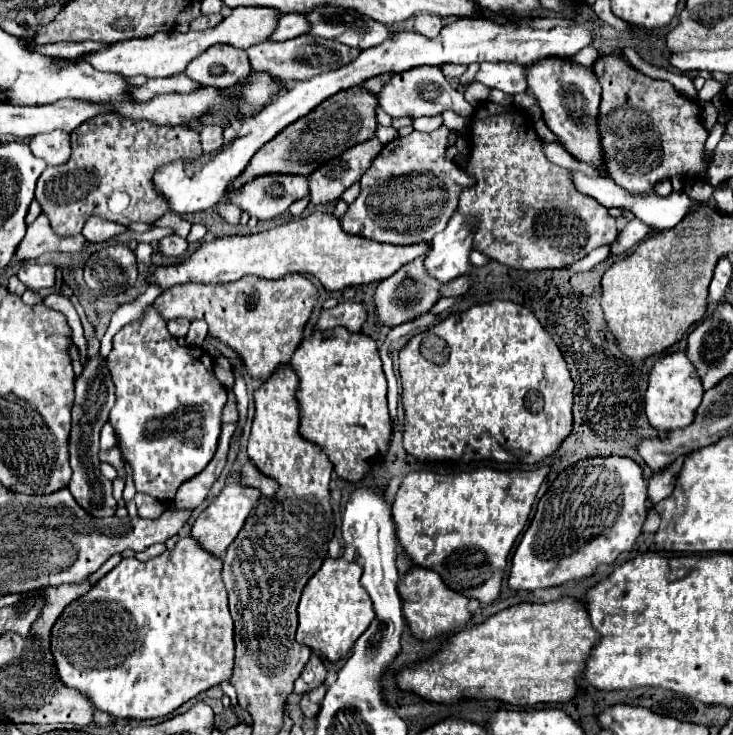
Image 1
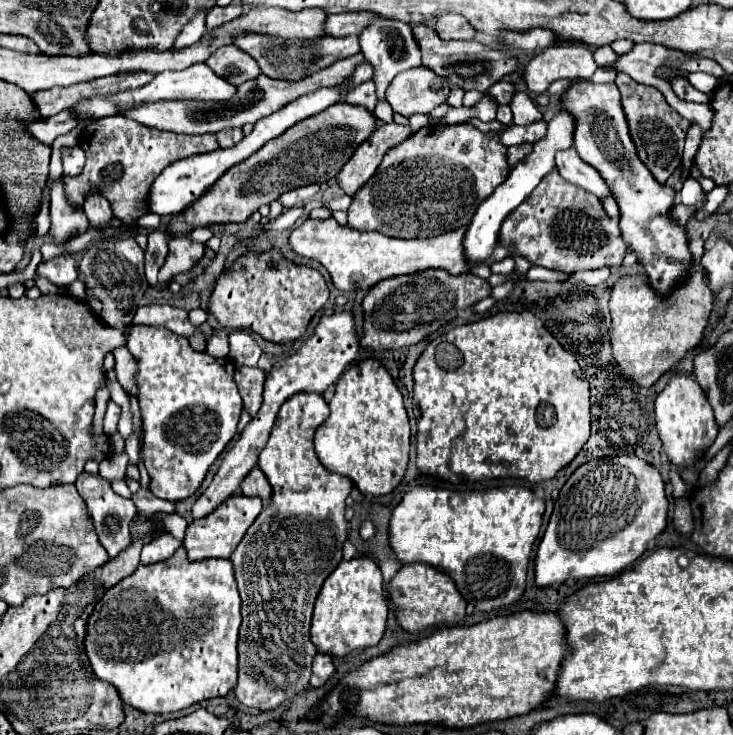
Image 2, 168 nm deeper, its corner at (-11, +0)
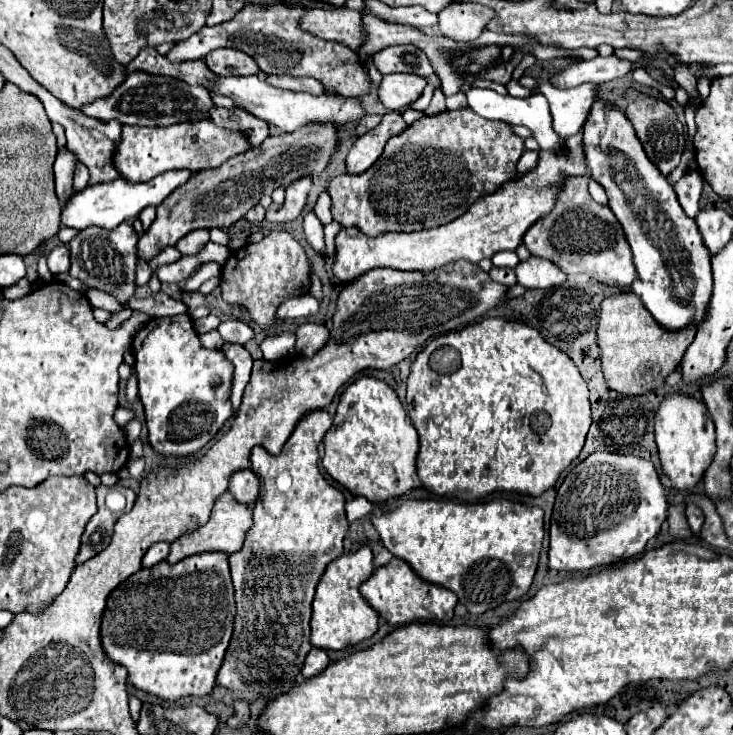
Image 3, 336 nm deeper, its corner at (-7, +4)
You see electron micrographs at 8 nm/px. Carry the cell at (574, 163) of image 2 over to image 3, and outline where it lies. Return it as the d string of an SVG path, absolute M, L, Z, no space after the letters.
M471 88L465 92L467 96L467 106L479 114L481 118L487 120L501 120L507 124L519 124L519 126L527 126L533 134L535 140L539 142L541 150L557 150L561 144L561 138L555 134L553 126L551 126L551 112L549 112L549 102L541 92L533 92L529 98L513 98L509 94L497 94L493 90L487 88Z

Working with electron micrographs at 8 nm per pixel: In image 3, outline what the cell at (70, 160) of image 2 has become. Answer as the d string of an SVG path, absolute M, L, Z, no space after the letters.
M79 162L77 170L75 170L75 178L73 178L73 186L75 190L83 190L89 184L89 170Z

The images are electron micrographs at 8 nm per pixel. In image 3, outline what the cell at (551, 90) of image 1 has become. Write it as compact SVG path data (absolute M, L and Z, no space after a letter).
M597 100L583 126L583 136L591 178L595 178L605 188L609 196L609 206L619 218L633 250L639 280L643 282L641 300L645 308L651 312L661 328L671 332L683 330L691 324L701 324L703 316L707 316L707 302L711 300L711 256L707 254L707 246L703 246L703 238L699 234L699 228L695 226L695 220L683 214L673 186L643 152L643 146L623 110L617 110L615 106L605 106L603 100Z

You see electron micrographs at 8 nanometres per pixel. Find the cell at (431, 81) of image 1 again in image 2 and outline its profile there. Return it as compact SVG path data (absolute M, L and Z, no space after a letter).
M425 66L397 74L387 88L387 102L393 112L403 116L429 114L433 108L447 102L451 86L447 78L437 76Z

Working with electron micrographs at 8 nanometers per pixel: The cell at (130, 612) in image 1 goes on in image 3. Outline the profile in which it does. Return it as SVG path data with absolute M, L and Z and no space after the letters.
M201 552L197 556L187 556L177 564L159 562L153 568L141 568L111 592L103 614L101 640L107 656L129 670L129 682L135 688L151 692L167 702L185 696L207 696L213 692L235 618L235 598L227 558L227 552Z

